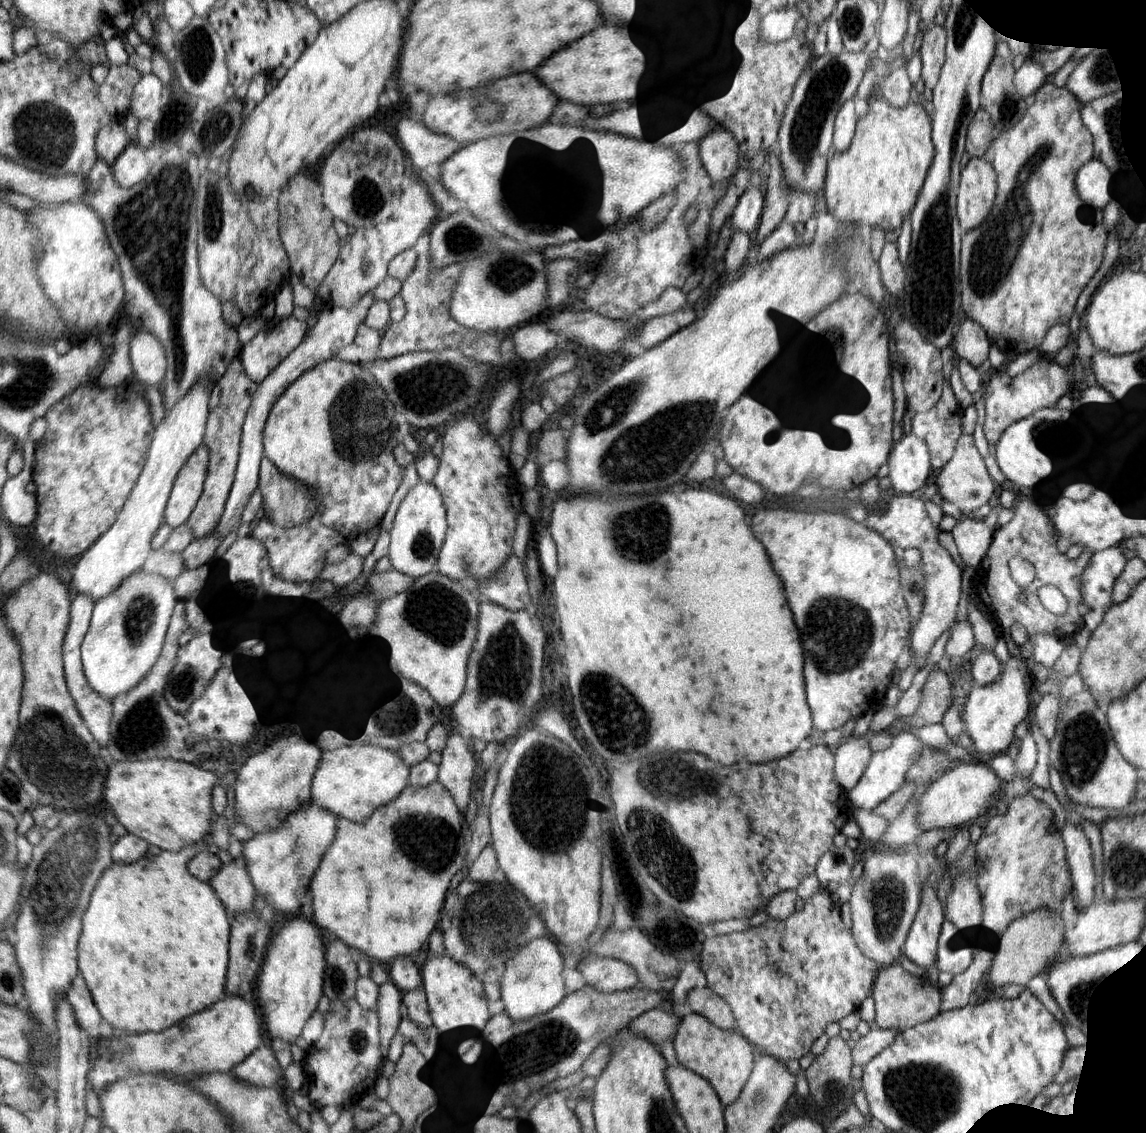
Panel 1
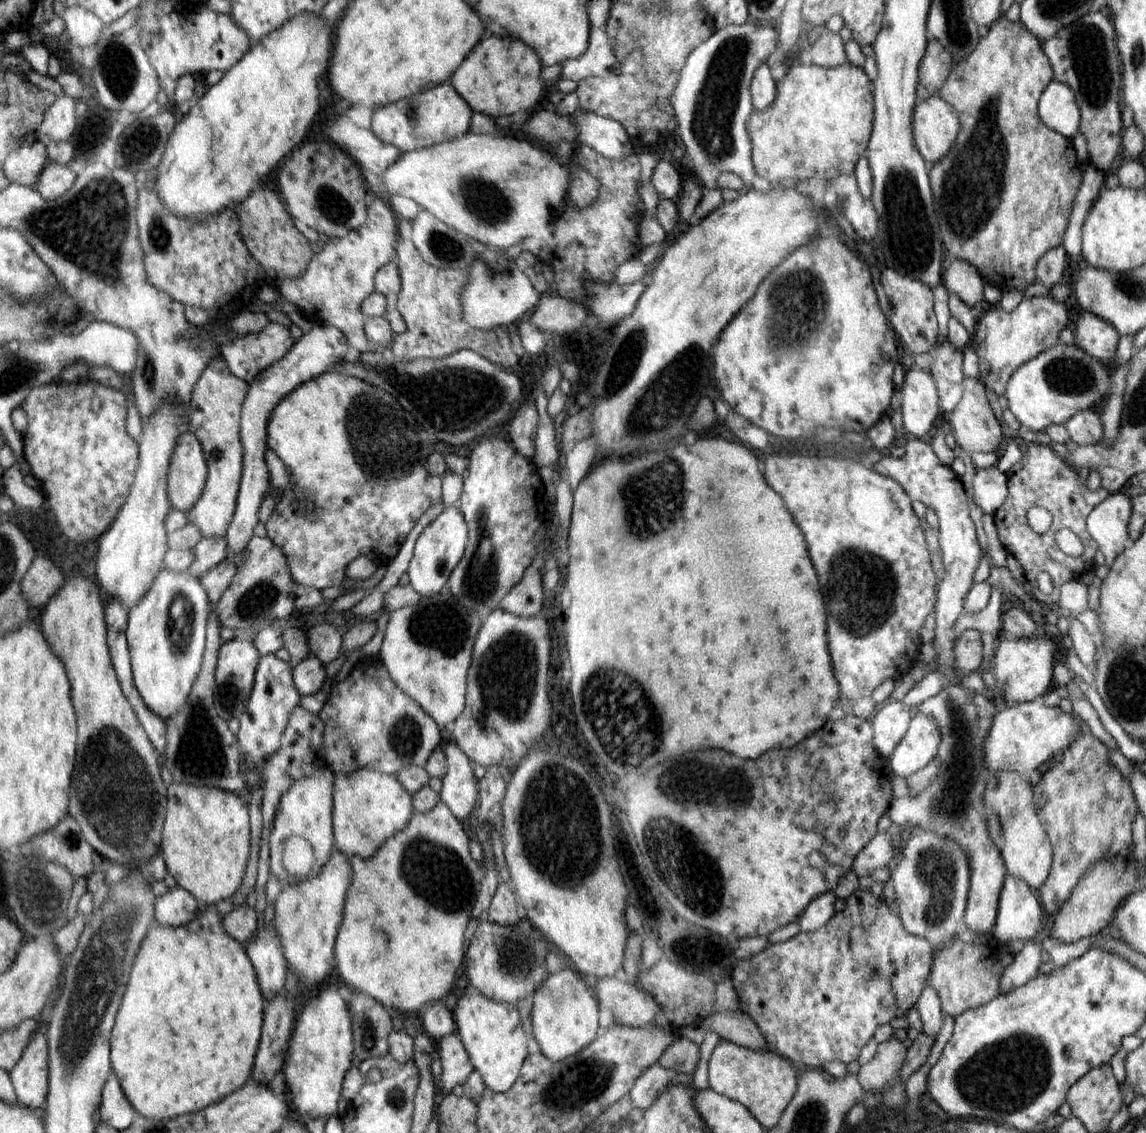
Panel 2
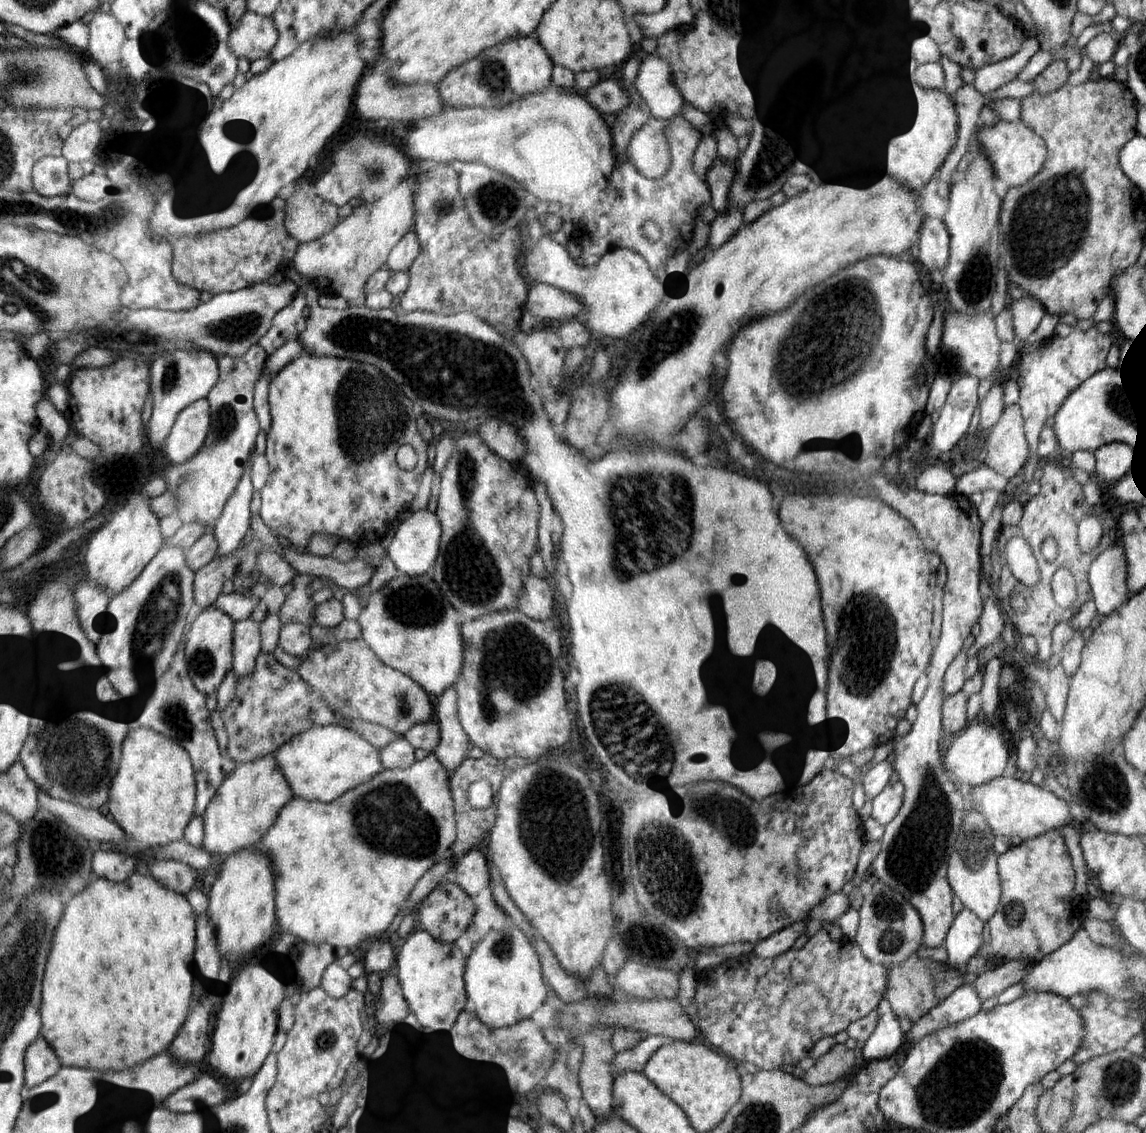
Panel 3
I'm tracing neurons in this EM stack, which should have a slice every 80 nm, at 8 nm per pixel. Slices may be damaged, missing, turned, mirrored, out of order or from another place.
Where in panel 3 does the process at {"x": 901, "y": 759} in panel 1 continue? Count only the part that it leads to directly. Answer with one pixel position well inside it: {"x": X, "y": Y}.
{"x": 886, "y": 806}

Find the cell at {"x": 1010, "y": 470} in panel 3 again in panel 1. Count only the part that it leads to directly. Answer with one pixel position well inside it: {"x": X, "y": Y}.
{"x": 963, "y": 481}

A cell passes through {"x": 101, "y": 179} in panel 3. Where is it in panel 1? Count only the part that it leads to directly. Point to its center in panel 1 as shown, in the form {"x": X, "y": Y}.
{"x": 133, "y": 165}

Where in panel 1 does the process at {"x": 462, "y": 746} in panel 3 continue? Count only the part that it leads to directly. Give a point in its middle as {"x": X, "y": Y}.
{"x": 457, "y": 766}

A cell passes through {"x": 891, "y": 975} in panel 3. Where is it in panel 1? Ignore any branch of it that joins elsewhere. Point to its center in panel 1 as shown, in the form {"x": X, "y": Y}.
{"x": 899, "y": 999}

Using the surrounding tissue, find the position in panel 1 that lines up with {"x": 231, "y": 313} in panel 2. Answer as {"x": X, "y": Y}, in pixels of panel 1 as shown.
{"x": 260, "y": 312}

